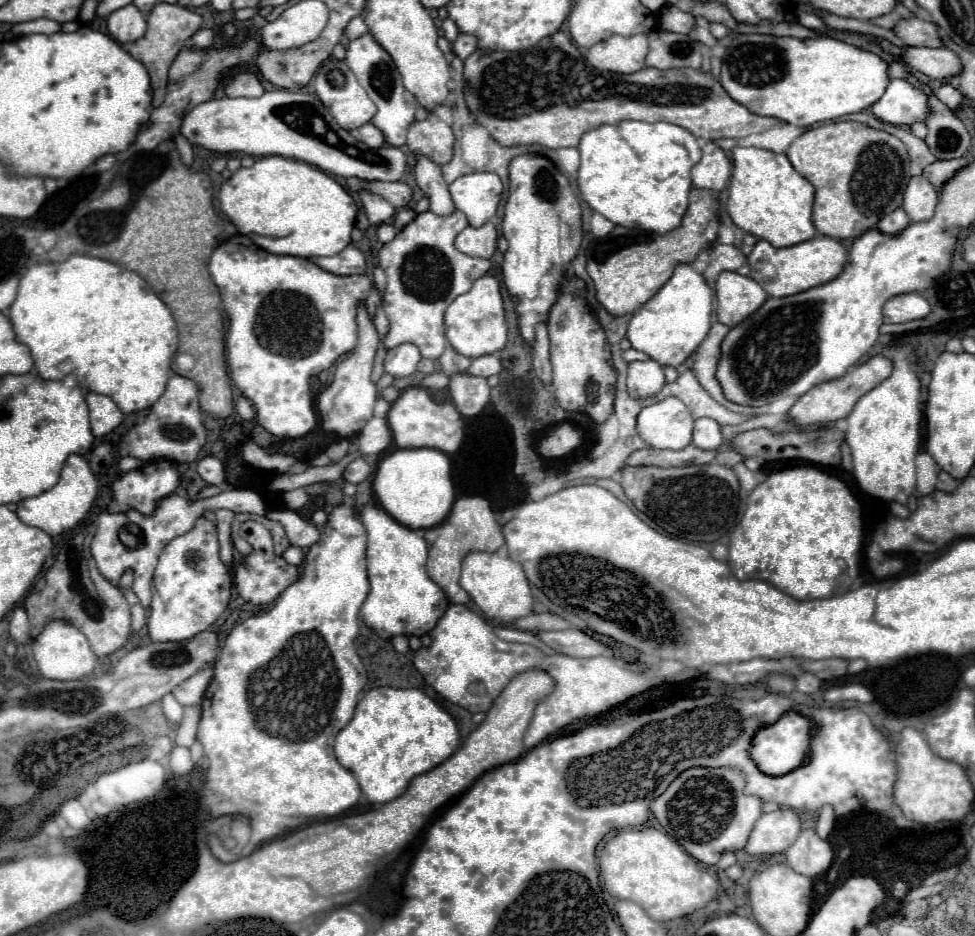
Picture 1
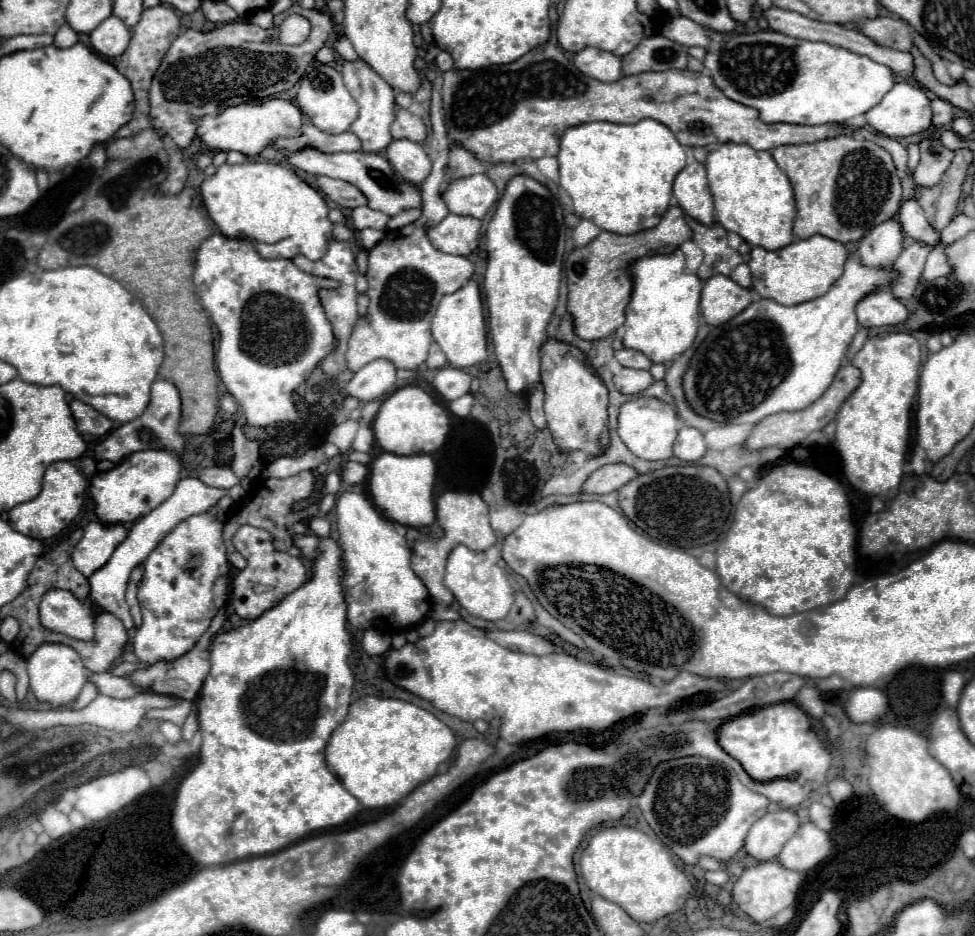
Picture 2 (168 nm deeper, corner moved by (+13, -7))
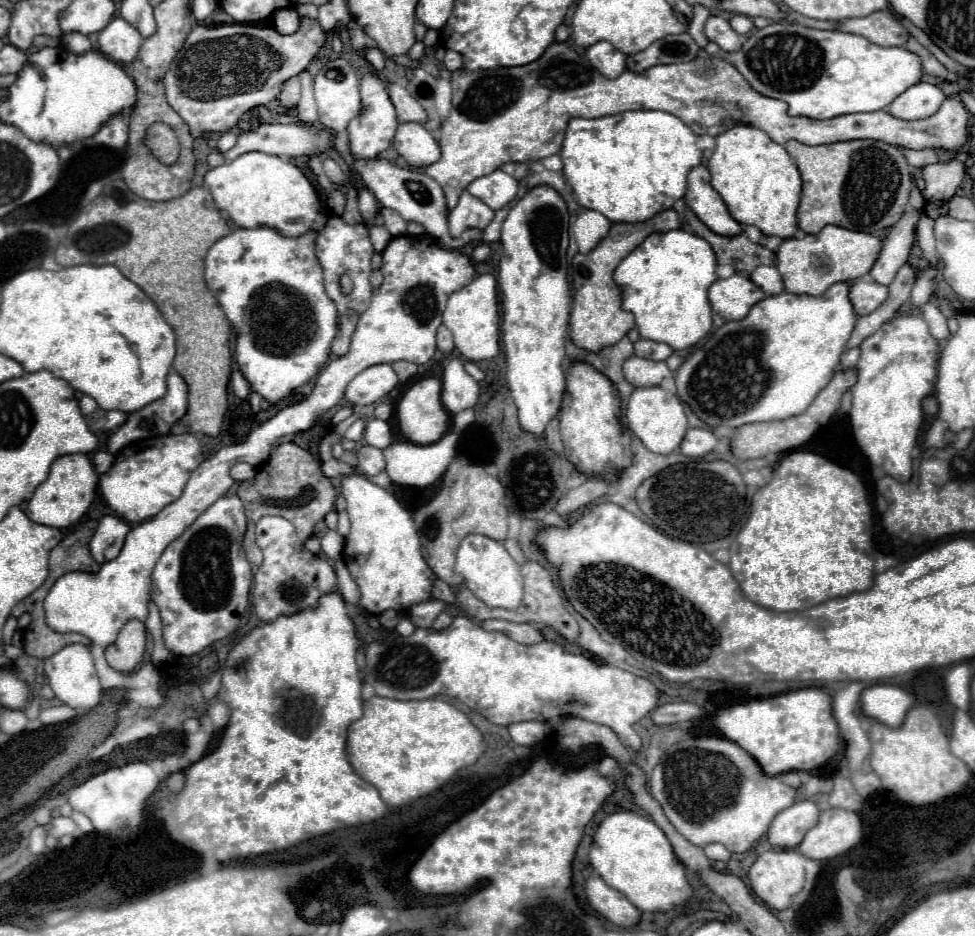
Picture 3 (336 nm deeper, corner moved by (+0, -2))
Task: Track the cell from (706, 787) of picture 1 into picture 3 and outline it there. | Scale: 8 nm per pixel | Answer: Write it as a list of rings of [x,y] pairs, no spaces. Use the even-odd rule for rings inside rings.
[[[701,737],[671,745],[653,769],[649,777],[649,789],[651,795],[661,803],[667,819],[687,841],[697,847],[723,843],[731,853],[745,853],[767,833],[773,817],[797,801],[797,791],[793,787],[779,781],[779,777],[763,775],[757,761],[735,741],[725,737]]]

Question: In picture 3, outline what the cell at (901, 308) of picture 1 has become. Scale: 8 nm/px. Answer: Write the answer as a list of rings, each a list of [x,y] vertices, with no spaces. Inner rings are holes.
[[[855,279],[849,283],[849,299],[857,315],[873,313],[887,297],[887,287],[877,285],[869,279]]]

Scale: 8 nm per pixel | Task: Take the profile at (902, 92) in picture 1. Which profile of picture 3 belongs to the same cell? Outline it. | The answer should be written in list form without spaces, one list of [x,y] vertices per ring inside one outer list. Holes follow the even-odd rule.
[[[921,81],[921,83],[913,85],[913,87],[909,87],[905,93],[901,93],[887,107],[887,111],[893,117],[907,119],[907,121],[927,119],[933,113],[937,113],[937,109],[941,107],[943,101],[945,101],[945,95],[943,95],[943,91],[939,87]]]

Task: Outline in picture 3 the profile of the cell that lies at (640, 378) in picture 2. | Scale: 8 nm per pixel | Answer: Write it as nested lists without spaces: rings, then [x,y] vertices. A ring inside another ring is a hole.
[[[633,355],[623,363],[623,375],[633,387],[653,387],[675,373],[663,361],[651,361]]]

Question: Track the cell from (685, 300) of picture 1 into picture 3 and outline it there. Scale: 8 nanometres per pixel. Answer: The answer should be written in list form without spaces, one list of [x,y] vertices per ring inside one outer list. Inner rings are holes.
[[[673,229],[651,233],[623,263],[617,265],[613,281],[621,287],[621,307],[635,315],[641,339],[661,341],[675,351],[693,347],[712,327],[712,311],[707,299],[711,283],[717,279],[717,257],[713,247],[685,231]]]

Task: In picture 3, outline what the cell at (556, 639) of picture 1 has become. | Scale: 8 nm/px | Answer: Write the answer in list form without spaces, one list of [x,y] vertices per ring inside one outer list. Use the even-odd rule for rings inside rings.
[[[489,619],[489,621],[483,621],[481,627],[485,631],[501,631],[501,633],[509,635],[513,641],[525,643],[525,645],[543,641],[543,635],[531,623],[511,623],[511,621],[503,621],[503,619]]]

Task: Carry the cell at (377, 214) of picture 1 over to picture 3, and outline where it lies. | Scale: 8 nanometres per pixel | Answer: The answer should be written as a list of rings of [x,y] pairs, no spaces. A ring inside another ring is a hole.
[[[383,209],[381,211],[383,219],[385,219],[385,227],[389,229],[391,235],[407,235],[407,221],[393,209]]]

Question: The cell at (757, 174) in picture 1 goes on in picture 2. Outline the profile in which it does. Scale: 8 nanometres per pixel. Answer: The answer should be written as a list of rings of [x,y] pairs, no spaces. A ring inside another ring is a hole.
[[[726,142],[708,154],[706,172],[714,196],[716,222],[728,232],[738,234],[750,246],[762,246],[766,250],[780,250],[794,242],[794,192],[788,176],[776,166],[770,152],[758,152],[744,144]]]

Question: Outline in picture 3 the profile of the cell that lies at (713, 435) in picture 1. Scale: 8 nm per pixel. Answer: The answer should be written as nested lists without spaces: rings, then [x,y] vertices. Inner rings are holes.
[[[689,429],[681,441],[681,453],[687,457],[703,457],[717,445],[717,437],[709,429]]]

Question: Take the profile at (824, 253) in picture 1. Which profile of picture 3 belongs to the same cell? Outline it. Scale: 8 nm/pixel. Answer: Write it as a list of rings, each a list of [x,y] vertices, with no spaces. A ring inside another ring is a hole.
[[[827,225],[817,235],[805,235],[803,239],[795,239],[795,237],[785,239],[775,253],[777,255],[775,265],[789,293],[821,295],[833,283],[855,281],[867,275],[873,263],[877,261],[881,247],[883,247],[883,241],[871,233]]]

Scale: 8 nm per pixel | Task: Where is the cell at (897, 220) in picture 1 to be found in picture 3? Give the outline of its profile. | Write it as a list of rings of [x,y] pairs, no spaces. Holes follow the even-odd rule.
[[[905,211],[903,217],[889,229],[889,235],[883,239],[883,249],[869,273],[869,277],[879,285],[889,285],[899,267],[907,263],[915,241],[915,225],[919,221],[917,211]]]

